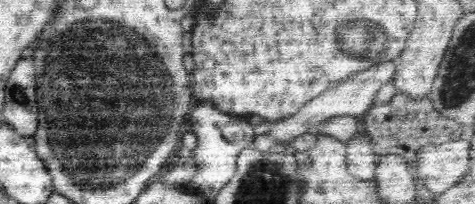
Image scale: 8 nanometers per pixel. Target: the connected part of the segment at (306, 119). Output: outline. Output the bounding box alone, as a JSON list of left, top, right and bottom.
[251,60,398,152]

